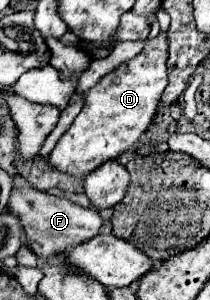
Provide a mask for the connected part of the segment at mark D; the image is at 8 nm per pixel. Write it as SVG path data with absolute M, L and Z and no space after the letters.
M162 32L156 38L148 40L144 50L136 58L106 74L94 88L90 88L84 94L82 112L76 116L74 124L64 132L64 136L52 150L50 166L76 178L84 178L100 164L118 158L124 150L138 144L140 136L152 124L152 118L158 112L160 96L168 84L166 60L168 36L166 32Z

